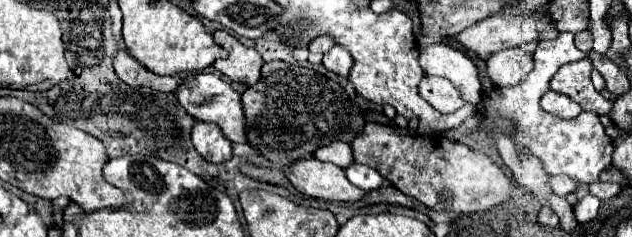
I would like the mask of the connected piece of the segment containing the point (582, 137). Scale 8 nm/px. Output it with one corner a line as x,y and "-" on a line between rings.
570,32
559,33
557,39
539,41
535,50
535,69
527,75
527,79
509,89
495,89
495,95
491,95
491,105
495,105
495,113
501,117
509,117
517,123
515,143
521,153
529,151
535,157
543,161
545,171
553,175
569,175
575,177
579,183
593,183
597,181
603,167
611,163
613,155
613,143
611,137
605,133
603,125
599,123
599,117
593,113
581,113
575,119
559,119
551,113
543,111
539,105
541,97
547,91
549,73
555,73
561,65
569,61
579,61
587,57
587,53
579,50
574,43
574,35

